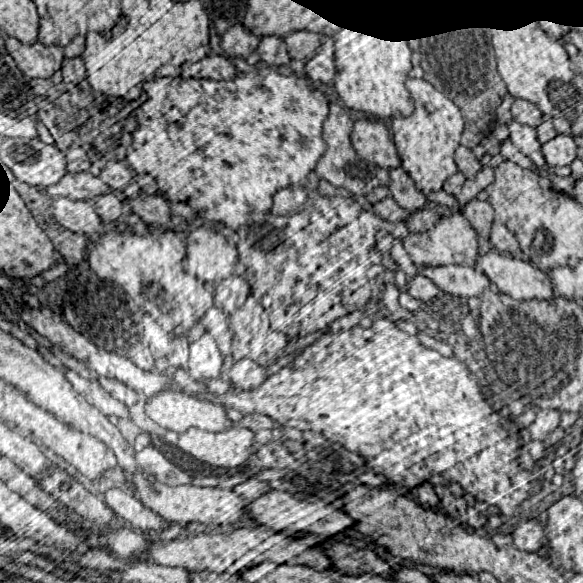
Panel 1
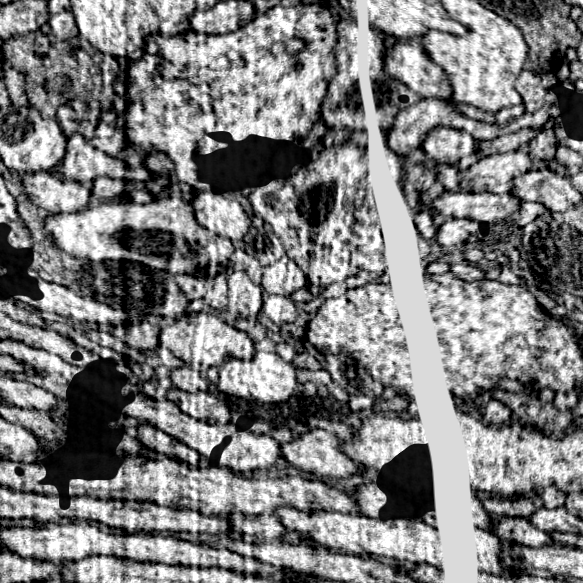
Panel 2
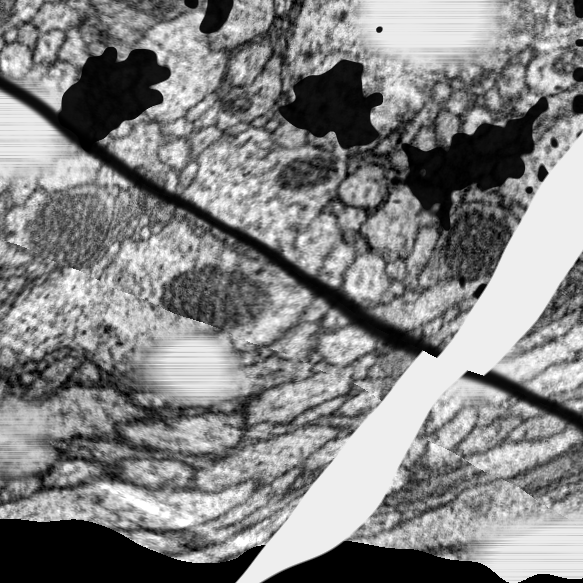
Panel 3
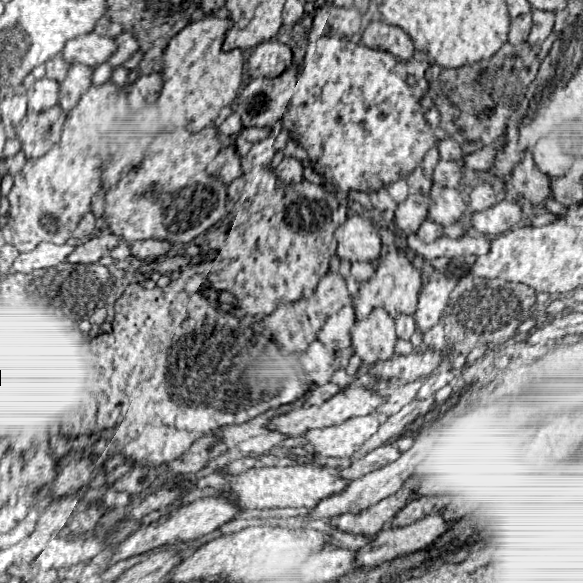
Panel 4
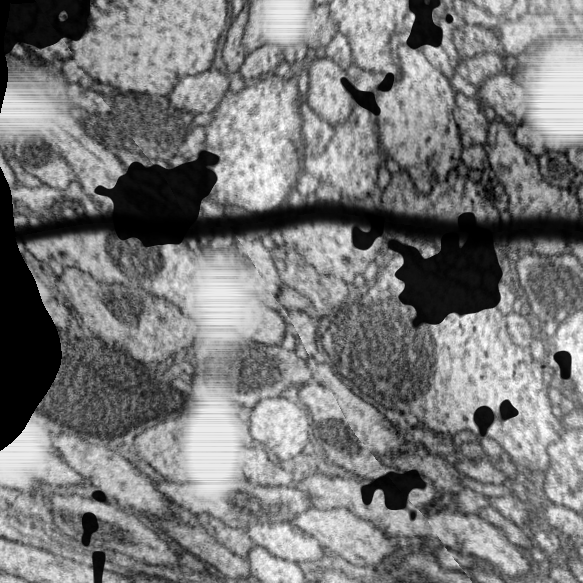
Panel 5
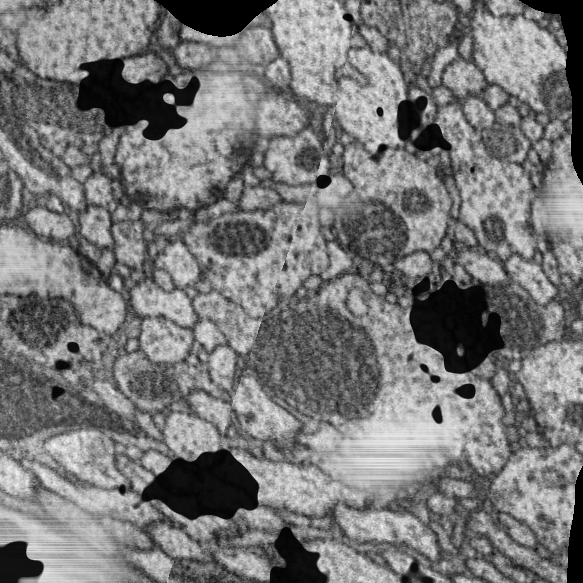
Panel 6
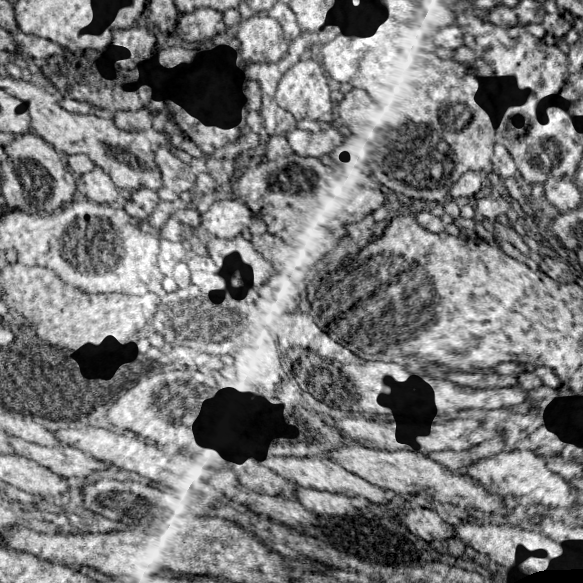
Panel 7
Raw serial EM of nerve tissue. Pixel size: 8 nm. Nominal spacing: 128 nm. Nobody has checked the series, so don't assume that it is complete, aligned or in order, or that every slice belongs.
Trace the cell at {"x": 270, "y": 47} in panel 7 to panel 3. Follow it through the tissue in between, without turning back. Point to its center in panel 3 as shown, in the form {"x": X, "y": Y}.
{"x": 245, "y": 67}

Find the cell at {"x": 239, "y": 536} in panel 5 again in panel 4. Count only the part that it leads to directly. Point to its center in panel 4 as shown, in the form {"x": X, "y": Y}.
{"x": 418, "y": 508}

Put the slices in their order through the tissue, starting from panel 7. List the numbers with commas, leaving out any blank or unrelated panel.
7, 5, 6, 4, 3, 1, 2

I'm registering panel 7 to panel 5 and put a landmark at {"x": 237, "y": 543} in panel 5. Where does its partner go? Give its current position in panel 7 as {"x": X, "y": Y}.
{"x": 242, "y": 470}

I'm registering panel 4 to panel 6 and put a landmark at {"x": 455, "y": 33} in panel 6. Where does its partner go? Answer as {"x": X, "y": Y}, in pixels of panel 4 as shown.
{"x": 113, "y": 4}

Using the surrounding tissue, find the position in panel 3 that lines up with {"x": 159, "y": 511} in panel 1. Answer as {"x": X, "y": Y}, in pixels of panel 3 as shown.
{"x": 433, "y": 427}

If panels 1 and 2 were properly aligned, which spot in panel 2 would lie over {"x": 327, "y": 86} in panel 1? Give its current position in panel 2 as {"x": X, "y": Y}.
{"x": 333, "y": 8}

